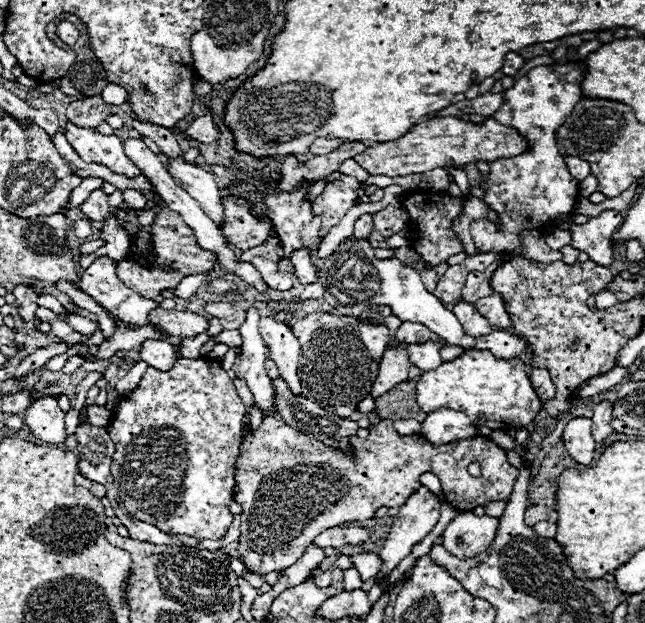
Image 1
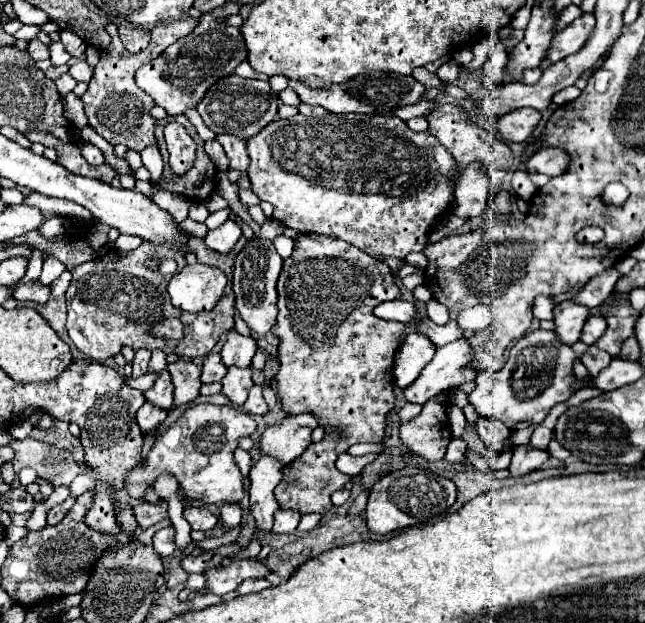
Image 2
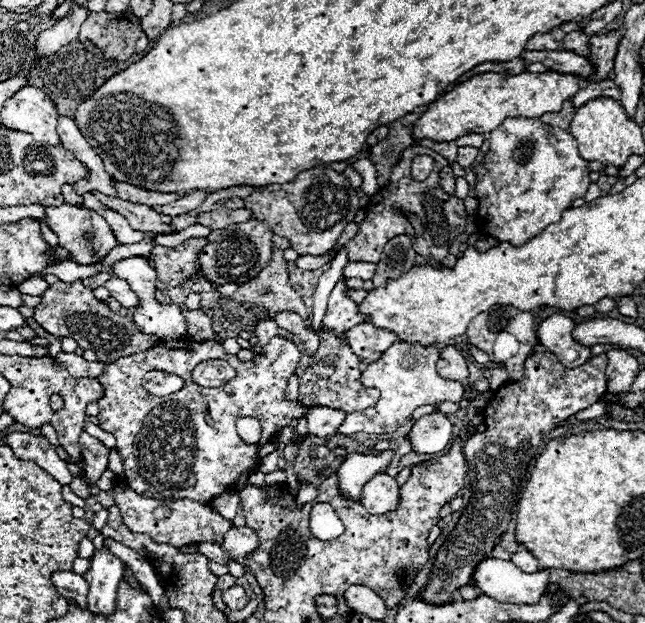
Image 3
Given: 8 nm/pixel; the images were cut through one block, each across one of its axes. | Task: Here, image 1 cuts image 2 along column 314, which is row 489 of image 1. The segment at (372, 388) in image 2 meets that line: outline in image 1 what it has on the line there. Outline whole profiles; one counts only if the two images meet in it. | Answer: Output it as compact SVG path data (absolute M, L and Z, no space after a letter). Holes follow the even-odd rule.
M264 416L254 432L246 430L236 460L234 500L242 504L238 552L250 572L268 574L286 570L298 562L320 532L344 522L370 520L380 506L404 506L408 496L422 486L420 476L424 472L438 476L446 502L456 510L472 510L476 506L486 506L488 502L508 500L520 474L518 468L510 466L506 452L484 436L434 446L422 434L400 436L394 430L392 420L382 420L370 430L370 438L384 440L374 442L352 436L352 454L346 454L338 448L310 440L276 416ZM472 462L480 464L480 476L468 472Z

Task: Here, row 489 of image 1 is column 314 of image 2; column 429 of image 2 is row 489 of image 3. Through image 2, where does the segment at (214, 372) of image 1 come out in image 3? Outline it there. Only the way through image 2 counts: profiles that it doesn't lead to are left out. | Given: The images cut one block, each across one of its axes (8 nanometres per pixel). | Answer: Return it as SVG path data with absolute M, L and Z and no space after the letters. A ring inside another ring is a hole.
M276 336L266 346L264 352L258 354L252 362L240 362L236 356L226 354L224 346L206 340L206 342L192 342L192 340L174 340L174 342L162 342L154 348L148 348L144 352L132 354L128 358L118 358L104 366L102 376L98 376L100 384L104 386L104 396L98 400L100 414L98 414L98 426L110 434L116 436L116 446L124 462L126 480L134 492L140 492L140 496L152 496L154 500L176 500L176 498L190 498L200 500L208 504L212 498L230 492L236 488L240 474L252 474L256 470L256 464L260 460L258 446L268 444L280 428L288 426L292 418L304 416L306 408L300 402L286 400L284 390L288 384L288 378L296 370L300 360L298 346L284 338ZM206 360L228 360L228 364L236 370L236 378L226 382L220 388L202 388L196 382L192 382L192 370ZM150 370L166 370L170 374L180 376L186 384L182 390L170 394L168 398L160 398L154 394L148 394L142 386L142 378ZM252 416L262 424L262 438L258 444L244 444L240 436L236 434L236 420Z

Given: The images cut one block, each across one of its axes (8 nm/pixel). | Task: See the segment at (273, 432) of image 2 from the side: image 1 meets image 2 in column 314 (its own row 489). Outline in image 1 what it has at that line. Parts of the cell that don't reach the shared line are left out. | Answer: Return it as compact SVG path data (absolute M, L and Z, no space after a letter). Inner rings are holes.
M420 488L416 494L412 494L404 506L400 506L400 512L398 516L394 518L394 524L392 524L392 530L390 530L390 536L388 540L384 542L382 550L380 550L380 560L382 560L382 568L380 572L374 576L376 582L384 582L386 574L390 574L408 554L412 554L412 548L434 528L434 524L438 522L438 516L440 516L440 506L442 502L432 494L428 492L428 488Z

